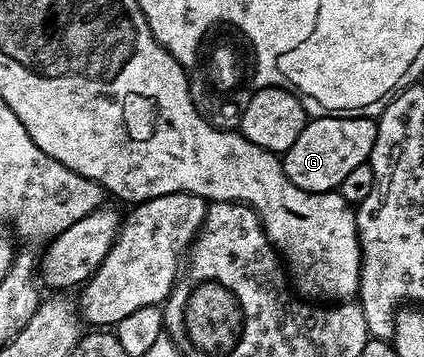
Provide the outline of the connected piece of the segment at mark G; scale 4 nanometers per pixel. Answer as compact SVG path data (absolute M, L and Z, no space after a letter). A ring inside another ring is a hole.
M333 114L330 116L318 116L309 119L304 125L302 134L290 146L290 150L283 153L284 172L298 186L307 192L330 192L339 189L342 178L354 170L354 166L365 163L372 155L372 146L376 142L376 120L367 116L355 114Z

